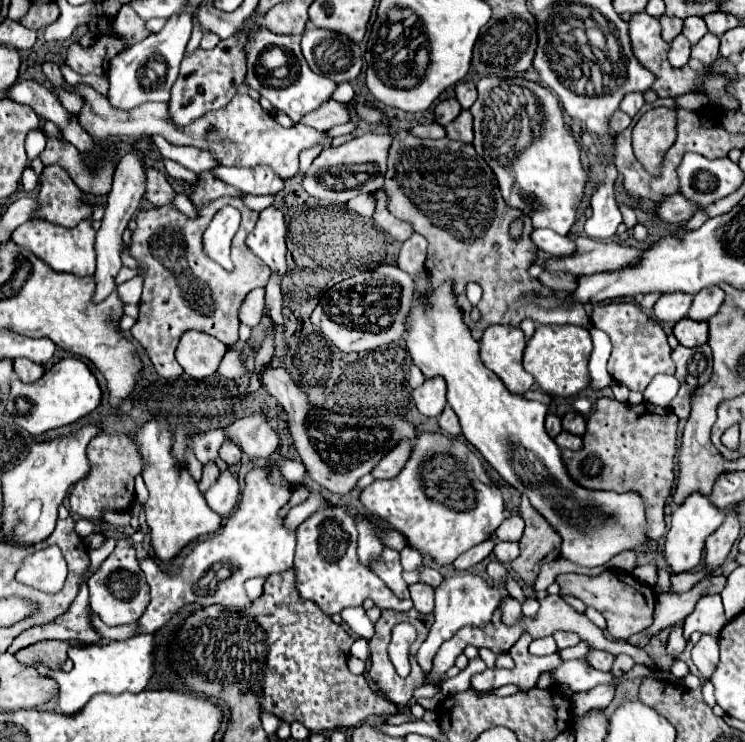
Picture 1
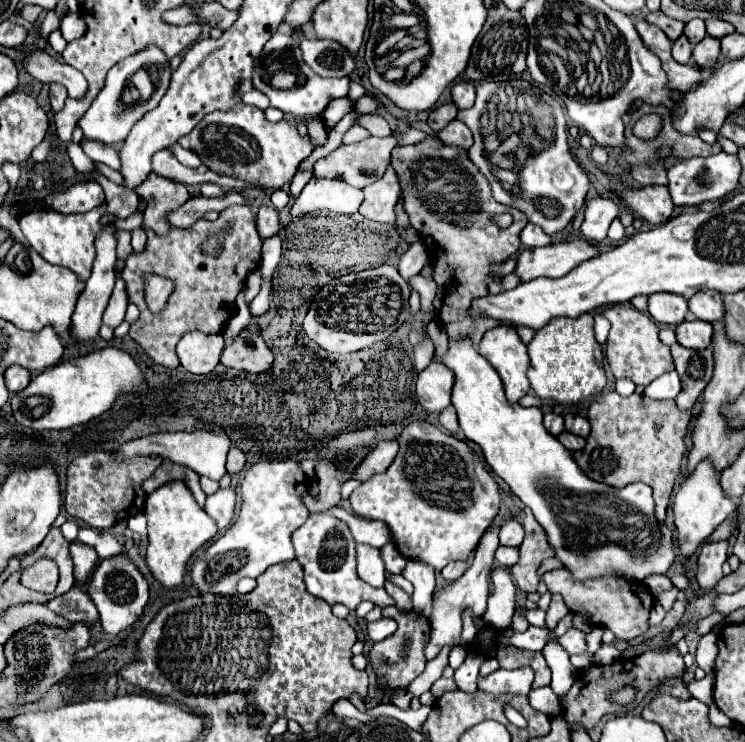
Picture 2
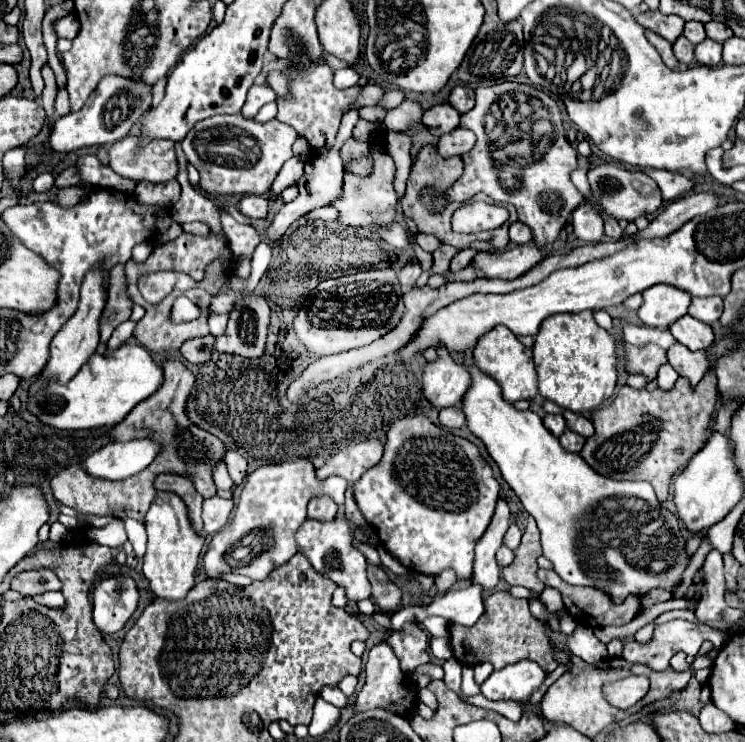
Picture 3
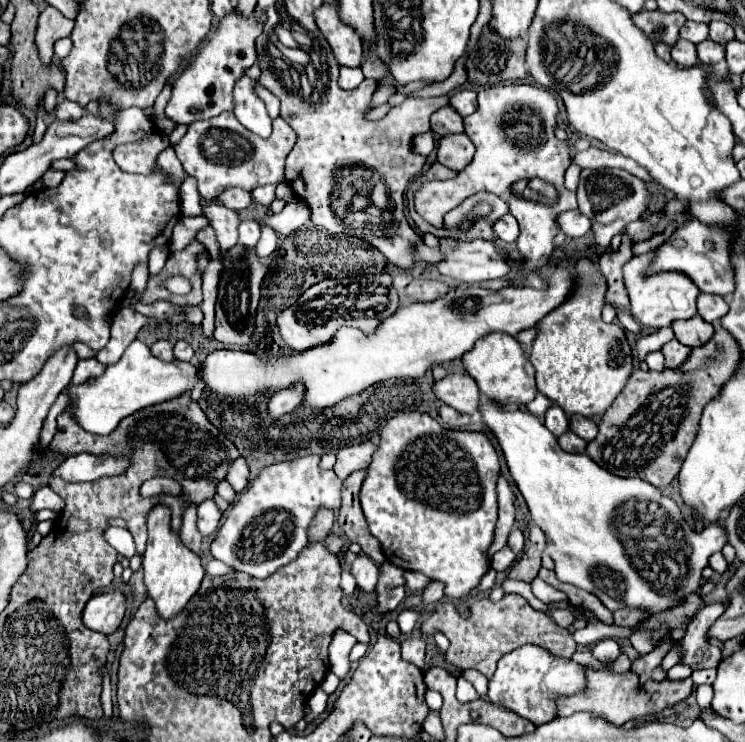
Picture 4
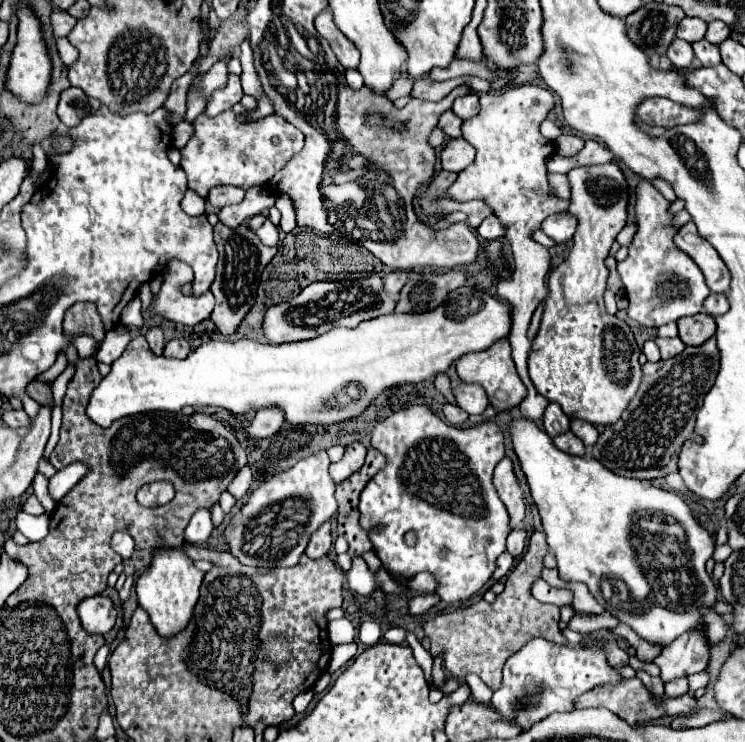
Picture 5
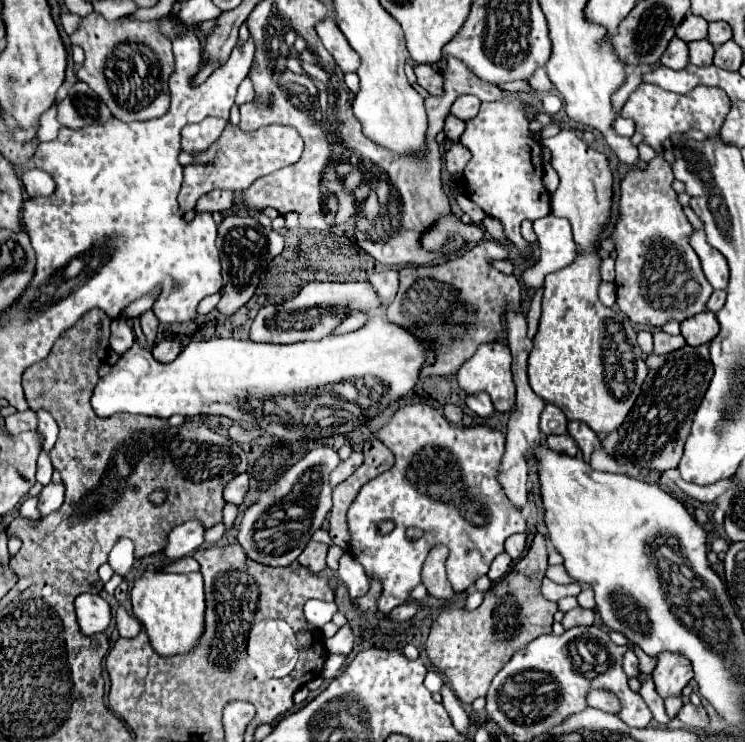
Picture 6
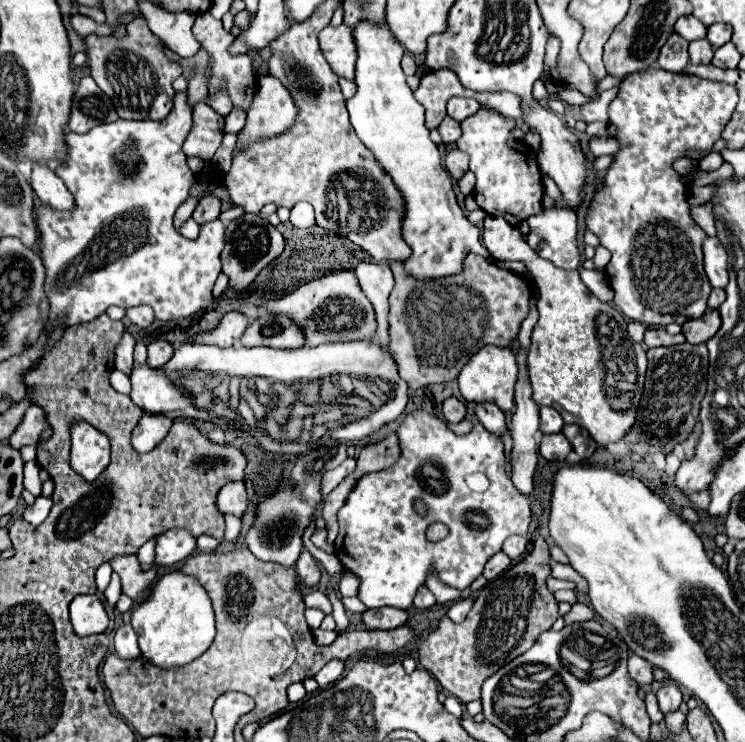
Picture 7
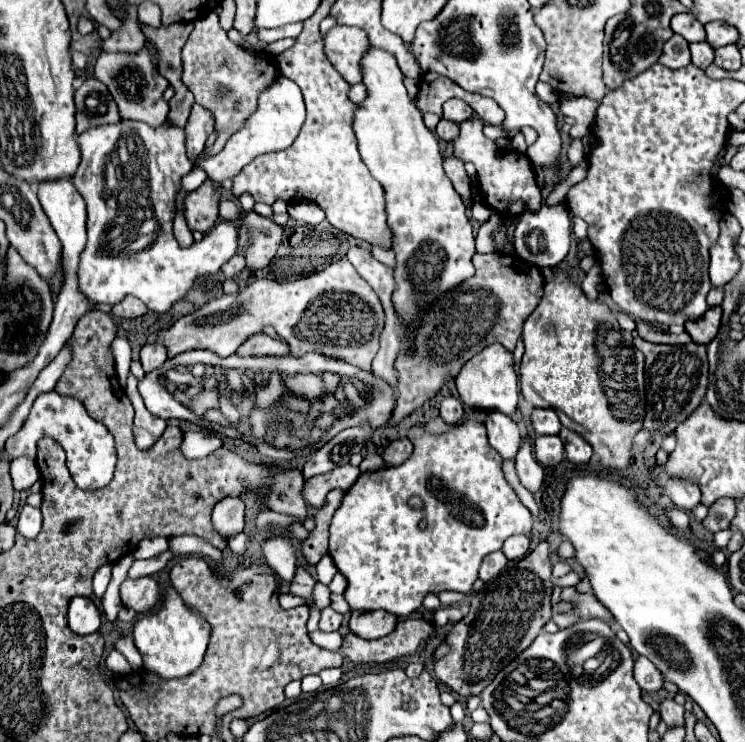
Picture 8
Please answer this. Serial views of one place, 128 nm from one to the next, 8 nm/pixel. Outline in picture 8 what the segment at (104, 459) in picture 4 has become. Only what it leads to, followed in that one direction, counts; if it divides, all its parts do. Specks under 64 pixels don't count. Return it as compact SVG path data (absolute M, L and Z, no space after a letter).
M26 504L26 506L20 510L16 530L18 530L24 538L36 538L38 532L40 532L40 526L42 526L42 514L40 514L40 510Z

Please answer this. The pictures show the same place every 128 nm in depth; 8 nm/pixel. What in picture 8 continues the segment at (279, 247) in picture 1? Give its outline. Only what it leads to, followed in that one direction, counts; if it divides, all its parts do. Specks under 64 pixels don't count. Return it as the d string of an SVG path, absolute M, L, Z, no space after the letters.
M204 180L204 184L190 192L184 198L184 218L188 228L194 232L208 232L218 222L218 204L220 190L214 188L212 180Z

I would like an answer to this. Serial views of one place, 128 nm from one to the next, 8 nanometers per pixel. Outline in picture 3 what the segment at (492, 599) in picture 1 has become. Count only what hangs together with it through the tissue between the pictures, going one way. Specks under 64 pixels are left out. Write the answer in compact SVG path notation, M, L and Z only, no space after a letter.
M504 498L498 500L496 512L482 540L476 544L476 560L474 560L472 582L480 584L484 590L492 590L498 584L500 568L496 564L496 552L502 544L502 538L510 526L510 510Z

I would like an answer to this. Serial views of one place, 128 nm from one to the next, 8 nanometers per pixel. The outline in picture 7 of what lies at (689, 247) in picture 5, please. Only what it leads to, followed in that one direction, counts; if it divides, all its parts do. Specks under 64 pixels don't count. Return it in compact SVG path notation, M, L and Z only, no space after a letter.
M718 238L704 240L704 270L712 288L726 288L728 284L728 254Z

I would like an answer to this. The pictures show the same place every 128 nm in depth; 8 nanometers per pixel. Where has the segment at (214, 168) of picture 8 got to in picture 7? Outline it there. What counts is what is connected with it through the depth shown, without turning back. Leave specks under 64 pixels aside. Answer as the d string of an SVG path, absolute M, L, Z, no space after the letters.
M260 76L258 78L258 92L254 96L254 104L250 106L244 128L238 132L238 140L236 140L236 146L232 150L232 156L242 152L244 148L250 148L256 142L264 142L264 140L270 140L274 136L288 132L296 122L298 112L300 110L298 110L292 94L290 94L290 90L280 80L276 80L274 76Z

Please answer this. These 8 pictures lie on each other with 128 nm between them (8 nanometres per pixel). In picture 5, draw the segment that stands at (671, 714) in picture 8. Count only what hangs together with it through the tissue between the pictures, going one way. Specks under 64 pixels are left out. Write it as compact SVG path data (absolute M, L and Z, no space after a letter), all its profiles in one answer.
M698 632L682 634L678 640L668 644L666 648L662 648L662 652L653 660L653 663L660 668L660 678L664 684L678 680L678 678L686 678L694 672L702 672L708 666L708 662L710 662L710 650L706 648L706 640L702 640L702 636L698 636Z

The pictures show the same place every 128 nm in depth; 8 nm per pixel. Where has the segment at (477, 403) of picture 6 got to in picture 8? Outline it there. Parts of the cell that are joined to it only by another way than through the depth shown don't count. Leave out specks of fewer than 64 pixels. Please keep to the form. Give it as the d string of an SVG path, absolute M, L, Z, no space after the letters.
M490 412L486 418L486 428L488 428L488 438L490 446L504 458L504 460L514 460L520 444L522 444L522 434L508 416L500 412Z

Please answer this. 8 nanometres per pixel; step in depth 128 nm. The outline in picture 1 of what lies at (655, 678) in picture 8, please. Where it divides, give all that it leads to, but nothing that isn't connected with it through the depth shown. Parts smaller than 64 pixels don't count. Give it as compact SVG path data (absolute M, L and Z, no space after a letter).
M554 632L554 640L560 650L568 648L568 646L576 646L580 642L578 634L574 634L574 632Z

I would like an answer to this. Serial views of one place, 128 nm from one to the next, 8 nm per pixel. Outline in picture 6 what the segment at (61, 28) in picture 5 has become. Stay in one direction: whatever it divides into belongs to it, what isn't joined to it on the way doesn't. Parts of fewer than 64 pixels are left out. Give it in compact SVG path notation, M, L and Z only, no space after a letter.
M62 12L60 22L62 22L62 28L66 30L66 34L70 36L70 34L74 34L74 32L78 30L78 26L80 26L82 18L80 18L80 16L76 16L76 14L72 14L72 12Z

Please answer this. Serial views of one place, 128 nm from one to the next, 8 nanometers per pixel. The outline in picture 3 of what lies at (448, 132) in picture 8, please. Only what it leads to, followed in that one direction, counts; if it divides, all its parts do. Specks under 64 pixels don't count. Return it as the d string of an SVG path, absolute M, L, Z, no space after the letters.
M438 104L432 106L424 112L422 124L434 134L434 136L444 136L446 132L452 132L460 126L460 114L450 106L450 104Z

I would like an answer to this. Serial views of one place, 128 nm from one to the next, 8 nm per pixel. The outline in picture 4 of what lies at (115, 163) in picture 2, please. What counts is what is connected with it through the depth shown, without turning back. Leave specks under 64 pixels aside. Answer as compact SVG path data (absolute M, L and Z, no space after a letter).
M156 134L154 140L142 140L134 144L122 144L114 150L116 164L126 172L152 172L158 154L168 146L166 134Z

